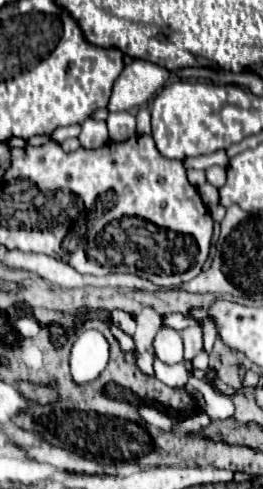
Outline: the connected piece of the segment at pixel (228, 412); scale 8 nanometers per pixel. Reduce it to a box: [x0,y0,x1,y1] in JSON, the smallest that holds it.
[195,381,233,419]

